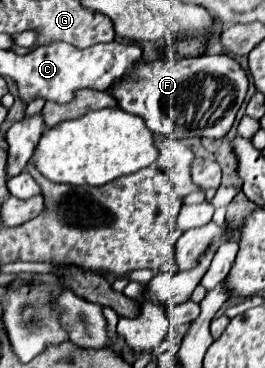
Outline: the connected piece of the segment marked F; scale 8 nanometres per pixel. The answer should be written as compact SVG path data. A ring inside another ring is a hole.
M202 55L194 59L178 59L176 63L154 61L136 67L132 75L136 75L136 79L122 79L108 89L118 99L118 105L124 111L142 117L152 133L168 137L178 129L178 139L224 137L248 91L246 71L228 55Z

